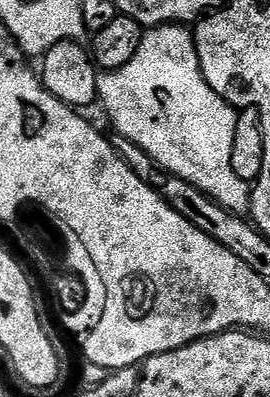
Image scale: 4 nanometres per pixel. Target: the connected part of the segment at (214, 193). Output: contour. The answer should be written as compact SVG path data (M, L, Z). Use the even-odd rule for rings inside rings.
M161 24L157 28L148 28L144 31L143 41L137 50L137 54L133 54L133 58L124 68L118 72L108 72L101 80L101 105L107 111L107 116L111 119L111 124L115 127L114 131L120 136L129 138L129 142L133 142L137 146L141 146L141 150L145 150L145 154L149 154L155 161L166 170L171 172L177 178L185 178L185 182L189 182L193 186L197 186L197 190L201 190L209 198L213 198L221 206L225 206L231 212L240 214L248 211L251 194L249 191L248 181L237 178L237 174L233 174L233 130L235 129L236 109L232 105L224 102L217 94L217 90L213 90L213 86L209 86L209 82L205 80L197 46L195 45L195 34L190 27L182 24Z

